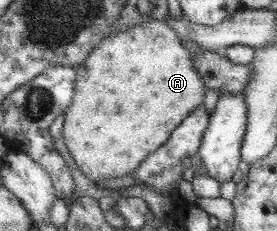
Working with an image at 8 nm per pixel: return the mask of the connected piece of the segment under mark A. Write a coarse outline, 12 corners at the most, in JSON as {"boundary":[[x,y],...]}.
{"boundary":[[165,20],[75,67],[63,138],[96,186],[135,174],[208,92]]}

